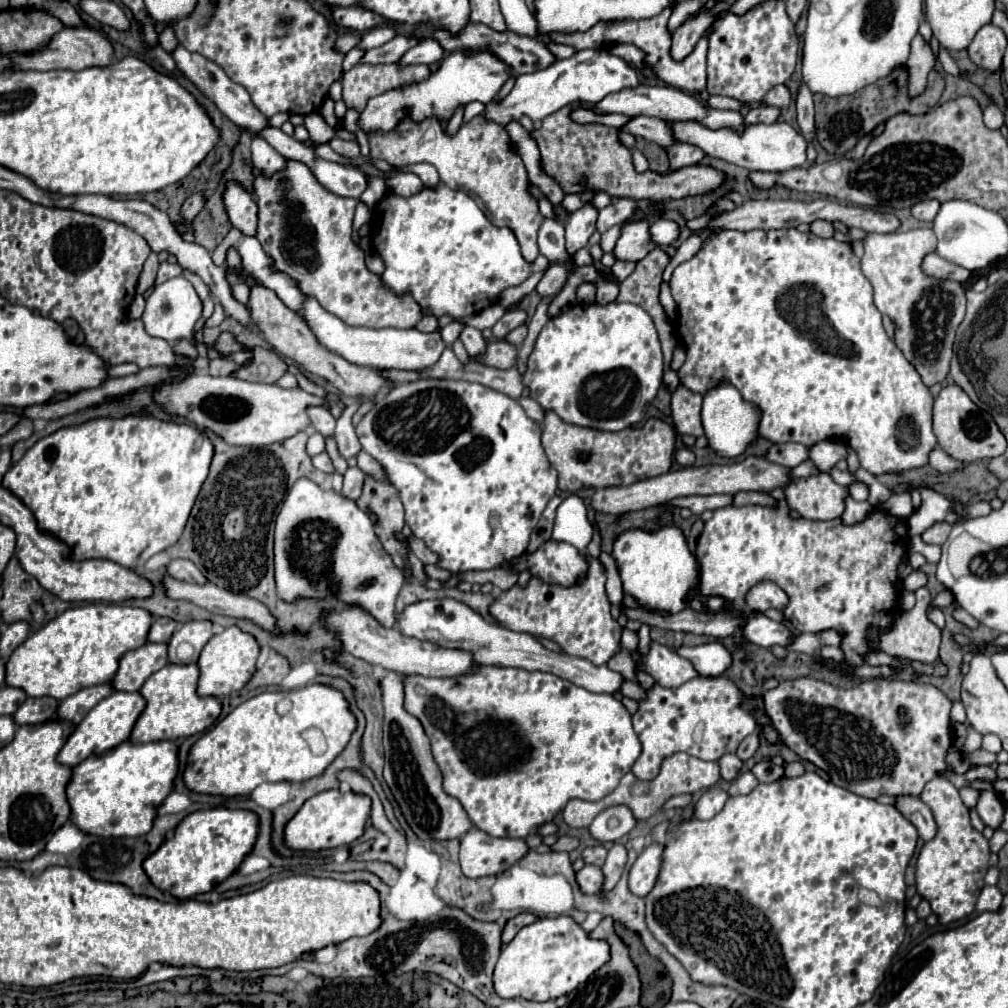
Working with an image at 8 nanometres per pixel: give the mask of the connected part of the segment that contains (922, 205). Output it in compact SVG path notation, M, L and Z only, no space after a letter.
M923 200L923 202L917 202L911 208L911 214L917 220L925 220L925 222L931 222L937 212L939 212L939 202L937 200Z

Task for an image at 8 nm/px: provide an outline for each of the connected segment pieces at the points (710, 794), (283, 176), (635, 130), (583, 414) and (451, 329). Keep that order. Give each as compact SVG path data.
M709 788L695 804L695 818L699 820L709 820L713 818L719 810L723 810L729 794L721 788Z
M287 162L287 168L271 178L263 178L259 170L253 170L253 174L259 204L259 242L275 258L275 266L291 274L307 294L315 294L325 310L331 310L331 314L343 318L349 326L367 328L413 328L421 320L419 306L411 298L387 294L379 286L379 276L365 268L363 250L351 240L355 198L327 194L311 178L311 170L299 166L299 162Z
M649 116L631 118L631 122L623 130L633 136L643 136L659 146L673 146L677 142L671 124L661 118L649 118Z
M611 302L603 306L587 304L587 308L577 304L551 318L539 332L523 374L523 384L529 388L529 396L545 410L553 410L563 422L605 432L619 432L639 424L645 418L647 406L657 396L661 382L663 354L655 324L641 306L627 302Z
M449 322L447 326L439 328L439 334L441 334L443 342L445 342L447 346L451 346L451 344L459 338L459 330L461 330L461 328L463 328L463 324L461 324L461 322Z

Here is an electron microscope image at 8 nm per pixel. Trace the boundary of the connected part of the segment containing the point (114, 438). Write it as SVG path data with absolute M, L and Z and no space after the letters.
M151 414L95 418L79 426L61 428L39 440L9 468L3 486L33 510L41 530L55 534L71 548L75 560L105 558L125 568L135 568L179 540L209 474L211 458L211 440L191 424L165 422Z

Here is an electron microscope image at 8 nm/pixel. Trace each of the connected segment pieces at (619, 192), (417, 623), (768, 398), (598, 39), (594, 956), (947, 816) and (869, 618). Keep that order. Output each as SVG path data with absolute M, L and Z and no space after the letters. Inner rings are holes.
M573 104L563 106L561 110L557 110L555 114L547 116L543 120L543 126L539 130L533 132L533 138L539 144L541 150L541 162L543 168L549 176L553 176L561 188L565 190L565 194L579 194L587 188L593 188L597 192L607 192L613 198L651 198L657 202L663 200L679 200L679 198L687 198L687 196L703 196L703 194L711 194L717 188L721 188L721 184L727 180L727 174L721 170L715 170L711 166L687 166L681 170L675 170L667 176L657 174L653 170L647 170L643 174L635 172L633 168L633 160L631 160L631 150L625 148L619 138L617 138L617 130L603 126L603 124L577 124L571 120L573 112ZM587 176L587 186L579 186L579 178Z
M451 598L427 600L427 602L417 602L415 606L407 606L407 610L403 610L401 614L399 630L405 636L435 642L437 646L455 646L459 650L475 650L475 654L479 654L479 662L483 662L485 666L491 664L491 666L511 666L511 668L523 668L523 670L549 672L563 680L569 680L575 686L587 688L589 692L617 694L623 684L623 676L619 672L613 672L607 666L591 666L591 662L583 658L551 652L543 648L541 642L533 638L531 634L503 630L497 624L489 624L479 614L475 614L473 610L467 610L467 606Z
M781 228L781 230L721 230L707 246L703 246L691 260L681 262L669 280L671 294L677 302L677 338L685 346L687 360L681 366L679 380L693 392L703 394L715 378L727 378L749 402L755 402L763 410L763 418L759 424L759 436L767 438L773 444L781 442L799 442L813 446L821 440L837 440L859 454L859 462L865 470L879 476L885 472L903 472L921 468L929 462L929 452L937 446L937 438L933 434L933 394L923 384L919 372L907 362L895 342L885 334L881 324L881 312L873 304L873 286L863 276L859 258L855 256L851 244L837 242L835 238L819 238L811 232L799 232L797 228Z
M665 8L661 14L653 16L653 18L641 18L641 20L615 20L615 22L597 22L595 26L591 26L585 32L551 32L549 38L557 44L569 44L575 50L585 50L585 48L593 48L593 50L605 50L613 44L619 42L631 42L635 46L639 46L645 54L647 54L647 62L653 66L653 70L657 72L657 76L661 80L665 80L669 86L679 88L679 90L687 90L687 92L701 92L705 88L707 82L707 74L705 74L705 56L707 56L707 42L709 42L709 32L705 32L701 36L701 40L695 44L693 52L689 56L685 56L683 60L673 60L671 58L671 32L667 29L669 16L671 16L673 8Z
M537 918L533 924L521 928L517 936L501 950L495 966L493 982L501 998L525 998L535 1002L555 1000L575 990L605 962L609 962L609 942L593 940L589 934L571 918Z
M933 778L919 796L933 812L937 834L925 842L915 864L917 892L923 896L937 916L939 924L951 924L975 910L977 896L983 890L985 872L989 868L989 842L969 822L969 810L961 802L957 788L945 778Z
M781 500L777 508L765 508L765 506L741 506L741 508L737 508L737 506L727 506L727 508L719 508L719 510L713 512L713 518L711 518L709 522L705 522L705 528L703 528L703 532L701 532L701 536L699 536L699 542L697 542L697 544L699 544L699 560L701 560L701 568L703 568L699 592L701 592L701 596L721 596L727 604L731 602L731 608L739 610L739 608L747 606L747 604L745 604L745 596L747 596L747 592L749 592L755 584L765 582L765 580L775 582L777 586L781 586L783 590L787 590L787 592L791 594L791 602L789 602L787 610L783 610L785 620L787 620L789 624L795 624L795 628L797 628L799 632L819 632L819 630L827 630L827 628L835 628L835 630L845 632L845 640L843 640L841 648L843 648L843 652L845 652L845 656L847 656L847 662L849 662L851 666L859 666L859 664L863 664L861 654L871 652L871 650L867 650L867 642L863 642L863 634L867 634L867 628L887 630L887 626L891 626L895 614L899 614L899 610L897 610L897 608L899 608L899 602L897 602L899 592L897 592L895 584L899 582L897 566L899 566L899 562L903 560L903 556L905 556L907 540L909 540L909 536L907 536L907 526L905 526L905 522L899 520L899 518L895 518L895 516L889 516L889 514L885 514L885 512L881 512L881 510L873 510L863 522L859 522L859 524L855 524L855 526L843 526L839 518L829 520L829 522L815 522L815 520L805 520L805 518L793 520L793 518L789 516L789 506L787 506L785 500Z

